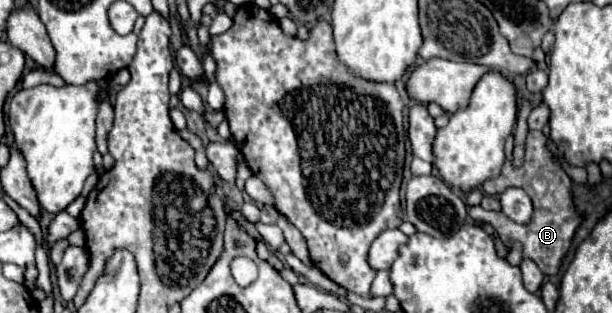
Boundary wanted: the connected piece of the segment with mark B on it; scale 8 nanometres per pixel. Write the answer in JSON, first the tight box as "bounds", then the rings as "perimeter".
{"bounds":[468,131,582,275],"perimeter":[[[530,131],[528,139],[526,139],[526,157],[522,167],[512,167],[512,147],[514,147],[514,135],[510,135],[506,139],[506,161],[502,165],[502,171],[496,179],[484,183],[484,185],[500,185],[500,187],[522,187],[532,203],[534,203],[534,215],[532,221],[528,225],[518,225],[512,219],[508,219],[506,215],[502,215],[500,211],[486,211],[486,209],[478,209],[476,207],[468,207],[468,213],[474,221],[482,221],[482,223],[490,223],[500,239],[510,247],[510,239],[518,239],[524,245],[524,257],[532,259],[534,263],[538,263],[538,267],[546,273],[546,275],[556,275],[562,263],[562,257],[568,253],[570,243],[572,243],[572,235],[576,231],[576,227],[582,223],[582,217],[576,213],[574,205],[572,205],[572,193],[570,193],[570,177],[564,173],[564,169],[560,167],[558,159],[548,151],[546,147],[546,137],[542,135],[542,131]]]}

